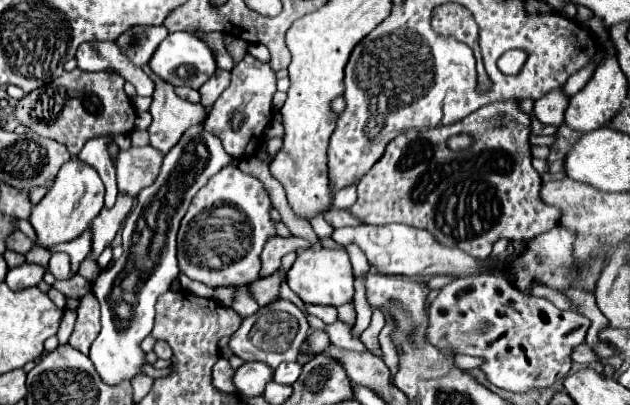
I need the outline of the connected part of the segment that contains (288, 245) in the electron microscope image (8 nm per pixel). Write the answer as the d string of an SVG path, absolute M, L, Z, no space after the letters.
M271 236L263 248L263 254L261 254L261 262L263 262L263 268L261 268L261 276L267 276L267 274L273 274L281 268L281 258L287 254L287 252L293 252L297 248L309 248L311 244L303 238L297 238L297 236Z

